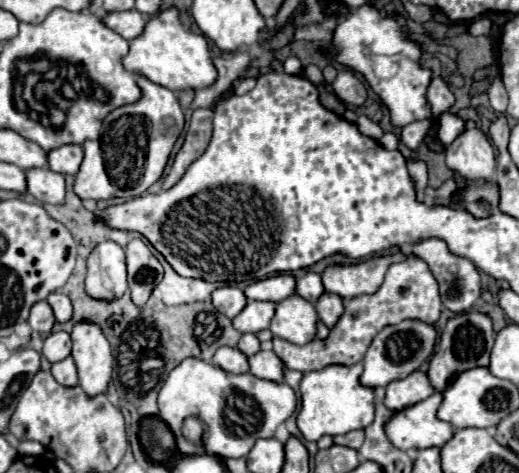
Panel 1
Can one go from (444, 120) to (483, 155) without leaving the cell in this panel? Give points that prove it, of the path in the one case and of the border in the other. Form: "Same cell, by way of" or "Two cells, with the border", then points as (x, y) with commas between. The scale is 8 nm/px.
Two cells, with the border (445, 146), (452, 144), (466, 130), (465, 122)

